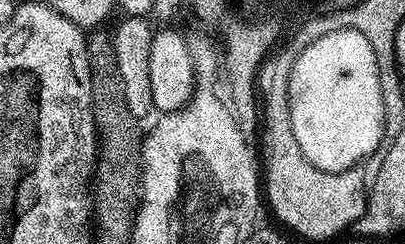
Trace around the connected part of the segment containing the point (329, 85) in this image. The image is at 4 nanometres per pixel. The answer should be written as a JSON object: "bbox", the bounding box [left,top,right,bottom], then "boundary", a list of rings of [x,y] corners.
{"bbox":[287,26,385,172],"boundary":[[[348,26],[334,27],[332,30],[324,32],[321,36],[314,36],[313,41],[297,54],[297,60],[293,68],[287,72],[287,99],[289,101],[289,113],[291,114],[291,130],[295,130],[295,142],[299,142],[299,150],[303,150],[303,154],[315,166],[319,166],[319,170],[327,170],[328,172],[349,172],[356,166],[360,160],[365,160],[377,147],[382,147],[385,140],[385,115],[383,114],[383,94],[379,90],[379,74],[377,73],[377,59],[375,58],[375,50],[371,46],[371,42],[367,42],[367,38],[363,34],[359,34],[359,30]]]}

